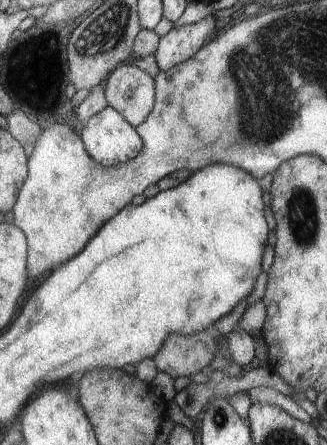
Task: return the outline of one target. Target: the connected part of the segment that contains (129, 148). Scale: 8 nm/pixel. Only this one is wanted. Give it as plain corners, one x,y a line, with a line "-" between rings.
106,106
83,124
81,135
87,153
103,167
125,163
141,151
142,139
122,115

